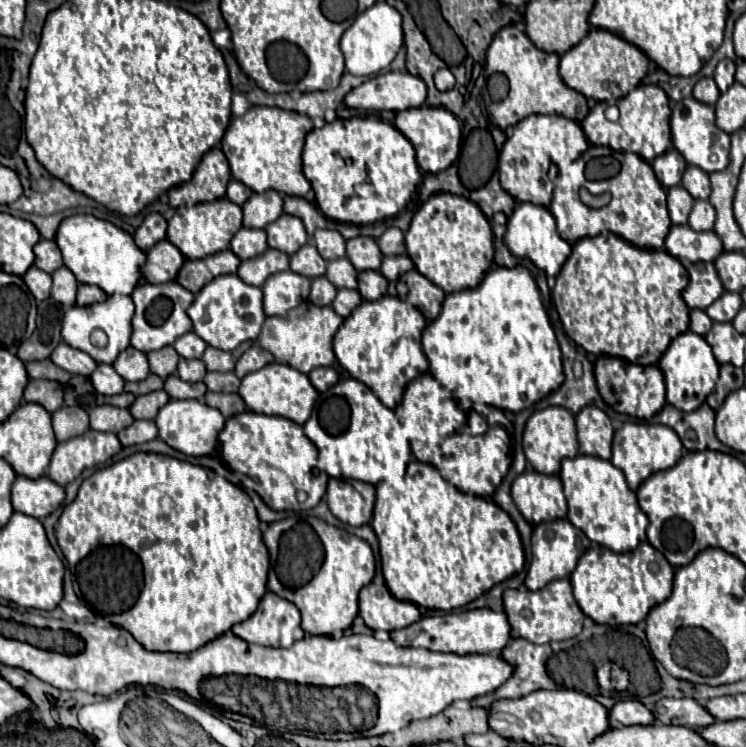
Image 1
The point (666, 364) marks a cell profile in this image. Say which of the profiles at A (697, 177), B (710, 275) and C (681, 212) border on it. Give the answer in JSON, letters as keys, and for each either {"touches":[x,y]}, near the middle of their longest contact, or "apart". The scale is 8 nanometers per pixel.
{"A":"apart","B":"apart","C":"apart"}

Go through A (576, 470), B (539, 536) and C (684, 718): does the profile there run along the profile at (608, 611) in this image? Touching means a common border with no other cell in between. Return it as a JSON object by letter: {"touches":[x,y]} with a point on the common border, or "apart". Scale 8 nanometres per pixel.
{"A":{"touches":[614,549]},"B":{"touches":[579,558]},"C":"apart"}

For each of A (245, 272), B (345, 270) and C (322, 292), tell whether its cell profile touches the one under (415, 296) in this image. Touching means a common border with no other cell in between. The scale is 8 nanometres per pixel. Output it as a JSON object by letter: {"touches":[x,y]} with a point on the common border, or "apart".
{"A":"apart","B":"apart","C":"apart"}

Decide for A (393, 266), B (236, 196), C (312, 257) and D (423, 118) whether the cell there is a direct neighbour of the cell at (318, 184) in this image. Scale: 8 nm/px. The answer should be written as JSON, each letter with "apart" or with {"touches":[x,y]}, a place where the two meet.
{"A":"apart","B":"apart","C":"apart","D":{"touches":[412,146]}}

